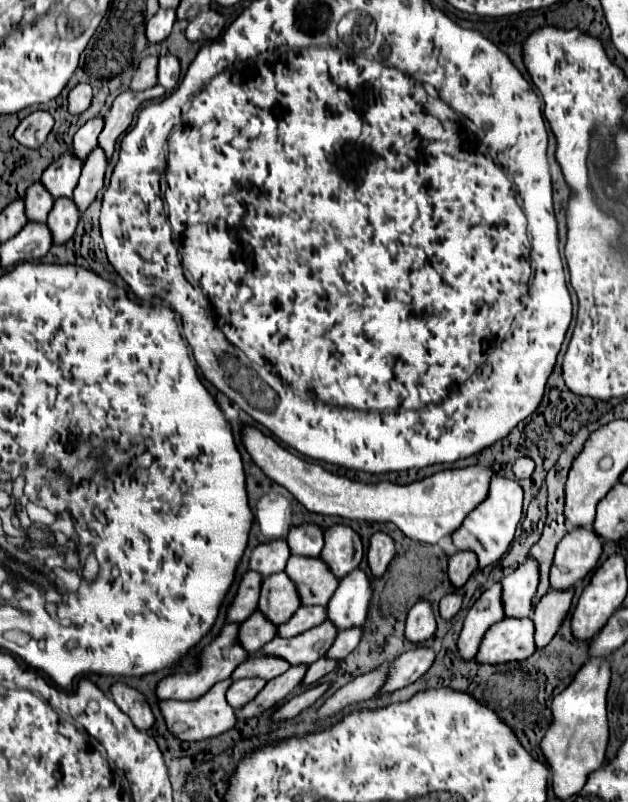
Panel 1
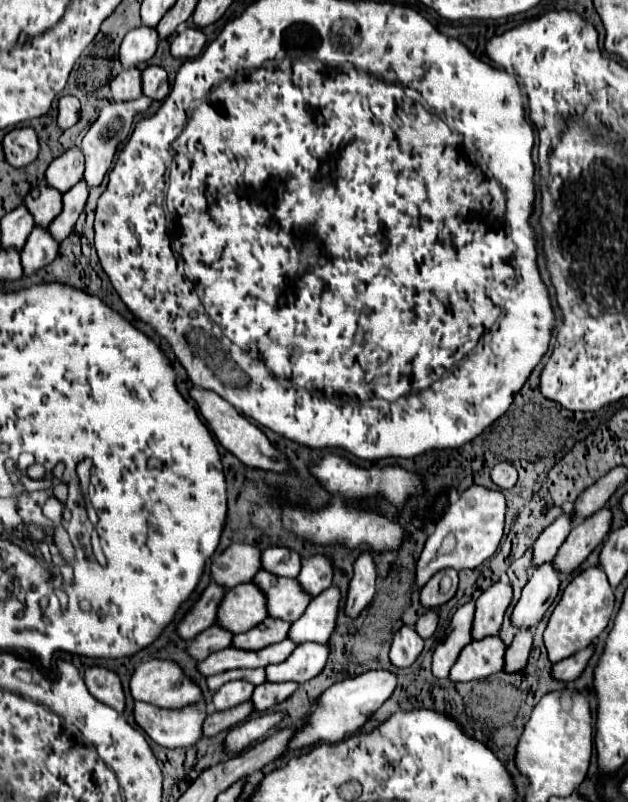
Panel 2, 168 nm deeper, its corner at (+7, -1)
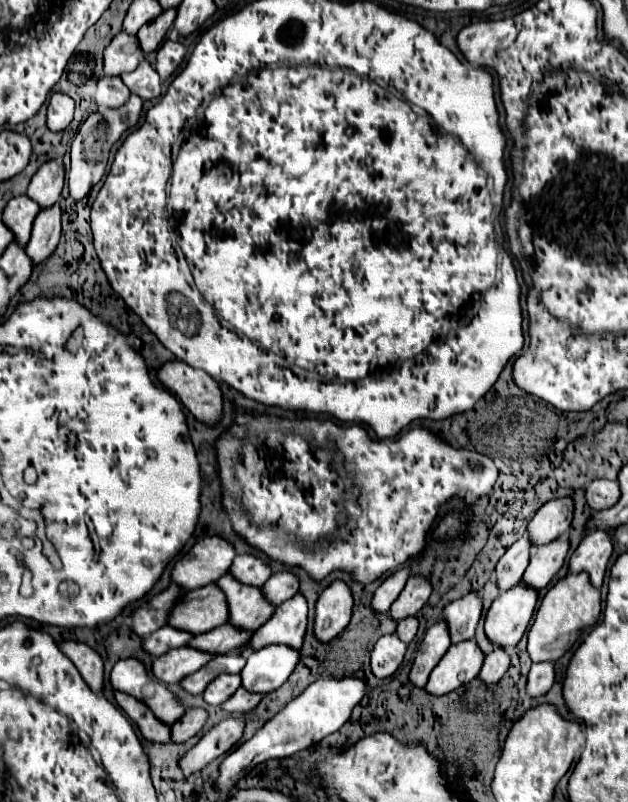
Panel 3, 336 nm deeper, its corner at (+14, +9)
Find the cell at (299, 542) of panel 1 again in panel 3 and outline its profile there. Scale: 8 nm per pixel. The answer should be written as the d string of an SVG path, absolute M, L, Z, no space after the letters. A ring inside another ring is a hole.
M238 555L234 557L228 573L244 583L244 585L252 585L252 587L262 587L264 581L270 577L270 567L268 561L264 557L256 557L256 555Z

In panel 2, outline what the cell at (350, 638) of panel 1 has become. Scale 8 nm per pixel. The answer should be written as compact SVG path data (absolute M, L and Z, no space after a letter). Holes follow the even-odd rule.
M301 643L297 647L297 651L293 651L293 655L289 655L289 659L285 659L285 663L277 663L277 665L269 665L265 671L269 675L269 681L297 681L297 683L305 683L313 677L317 677L327 659L329 659L331 647L329 643Z

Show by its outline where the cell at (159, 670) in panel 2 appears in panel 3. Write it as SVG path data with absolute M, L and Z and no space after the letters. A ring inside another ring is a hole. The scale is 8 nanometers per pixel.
M136 659L118 661L110 671L110 685L146 703L162 723L170 725L184 713L184 709L178 707L176 697L162 685L162 681L154 681L154 677L148 675L144 665Z

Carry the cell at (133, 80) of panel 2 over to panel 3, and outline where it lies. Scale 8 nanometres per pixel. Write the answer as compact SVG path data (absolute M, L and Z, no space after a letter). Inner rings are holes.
M102 77L98 81L98 89L94 101L98 109L116 109L122 107L130 97L130 91L122 83L120 77Z

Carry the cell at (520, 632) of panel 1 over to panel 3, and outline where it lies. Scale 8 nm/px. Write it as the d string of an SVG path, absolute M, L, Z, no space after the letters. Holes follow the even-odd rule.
M474 639L452 645L446 651L446 655L440 659L440 663L434 667L434 671L430 673L430 679L424 689L434 697L446 695L470 683L480 673L482 661L484 655Z

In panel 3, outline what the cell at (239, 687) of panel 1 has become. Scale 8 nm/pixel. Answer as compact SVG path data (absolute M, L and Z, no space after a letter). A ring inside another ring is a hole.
M218 675L204 691L204 701L208 705L222 705L240 687L240 675Z

